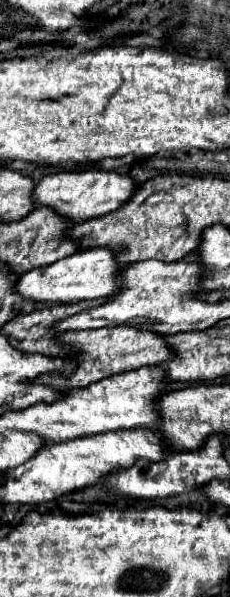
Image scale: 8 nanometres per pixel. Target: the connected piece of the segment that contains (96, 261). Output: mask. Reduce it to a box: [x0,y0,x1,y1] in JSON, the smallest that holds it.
[17,249,121,303]

